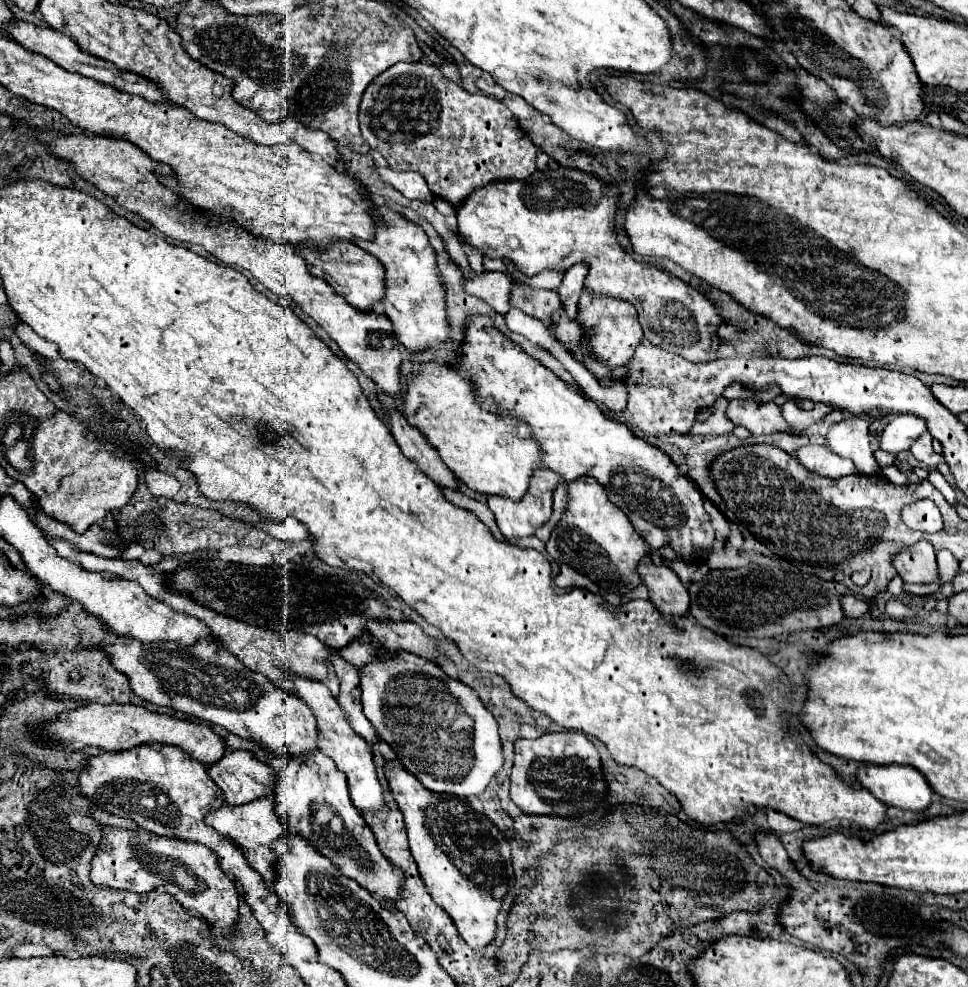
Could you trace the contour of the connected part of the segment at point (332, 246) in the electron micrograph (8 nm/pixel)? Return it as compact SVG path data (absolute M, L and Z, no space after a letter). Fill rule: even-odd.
M332 240L324 250L322 248L306 248L302 244L294 246L296 252L306 260L306 266L308 266L308 272L316 278L322 278L326 280L334 292L338 296L342 296L350 306L356 306L358 310L370 310L370 306L374 302L380 302L384 298L384 268L382 264L372 256L368 254L366 250L358 248L354 242L350 240Z

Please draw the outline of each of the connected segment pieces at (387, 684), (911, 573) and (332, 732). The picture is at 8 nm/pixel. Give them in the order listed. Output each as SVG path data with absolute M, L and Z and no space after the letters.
M404 650L386 652L382 660L374 660L360 668L360 688L366 718L372 722L380 738L394 748L404 768L428 790L450 792L456 796L482 794L492 776L500 770L504 756L494 716L486 710L472 688L456 678L446 676L438 664Z
M926 540L916 542L892 556L892 564L906 584L930 584L938 578L936 554L932 544Z
M286 672L288 680L294 682L296 694L312 708L312 714L316 718L316 726L318 726L318 748L336 762L338 770L342 770L350 782L350 798L354 802L354 806L360 812L376 812L380 818L386 816L386 808L384 808L384 800L382 800L382 786L376 778L376 770L374 770L374 762L372 762L372 754L370 748L366 744L366 740L356 734L352 730L352 726L348 724L342 708L336 704L332 692L320 684L318 680L310 680L310 678L302 678L296 676L294 672Z

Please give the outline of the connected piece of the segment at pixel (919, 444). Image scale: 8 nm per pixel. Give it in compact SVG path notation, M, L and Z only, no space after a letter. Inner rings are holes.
M928 432L924 436L920 436L920 440L916 440L916 444L914 444L914 448L910 452L914 454L916 460L920 460L922 464L926 464L930 468L936 468L938 464L944 462L942 454L934 452L934 448L932 448L932 436Z

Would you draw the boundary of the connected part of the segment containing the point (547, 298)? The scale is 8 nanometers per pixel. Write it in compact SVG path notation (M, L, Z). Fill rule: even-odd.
M526 284L512 286L510 306L526 314L532 314L534 318L540 318L546 328L550 328L550 314L556 310L562 310L556 290L534 290Z

